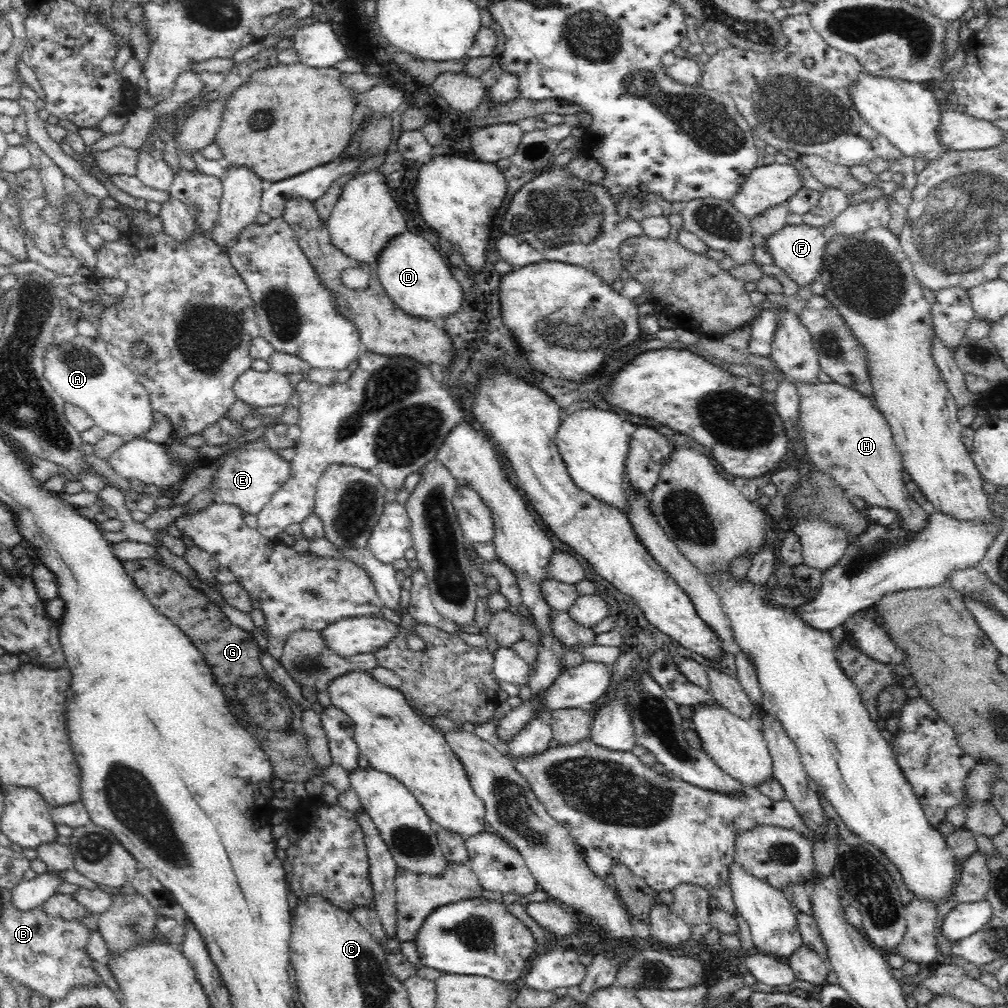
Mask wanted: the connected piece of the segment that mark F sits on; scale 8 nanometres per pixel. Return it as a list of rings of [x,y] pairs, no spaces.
[[[802,223],[782,227],[782,230],[778,230],[774,236],[766,238],[764,248],[772,255],[774,266],[784,270],[789,279],[794,280],[800,286],[810,286],[820,277],[823,262],[822,252],[826,248],[826,242],[822,229]]]

